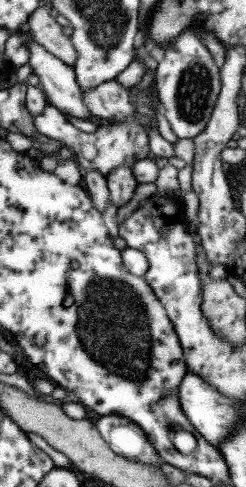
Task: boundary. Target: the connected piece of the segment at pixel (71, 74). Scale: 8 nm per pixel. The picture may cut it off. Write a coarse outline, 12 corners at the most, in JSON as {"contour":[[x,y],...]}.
{"contour":[[34,38],[30,66],[50,106],[82,122],[94,114],[72,66]]}

